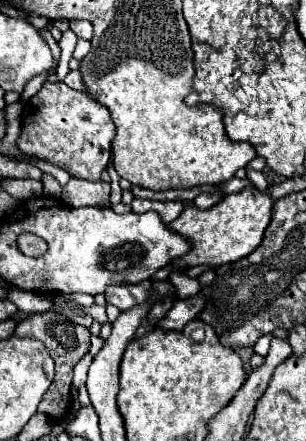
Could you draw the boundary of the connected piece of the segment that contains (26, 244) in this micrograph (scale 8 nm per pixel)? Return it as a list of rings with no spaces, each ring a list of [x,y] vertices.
[[[19,234],[17,238],[17,248],[25,254],[25,256],[43,256],[47,252],[47,244],[43,242],[43,238],[35,238],[33,234]]]

